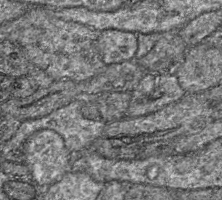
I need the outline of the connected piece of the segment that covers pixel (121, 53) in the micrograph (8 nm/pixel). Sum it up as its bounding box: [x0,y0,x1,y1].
[97,29,137,65]

